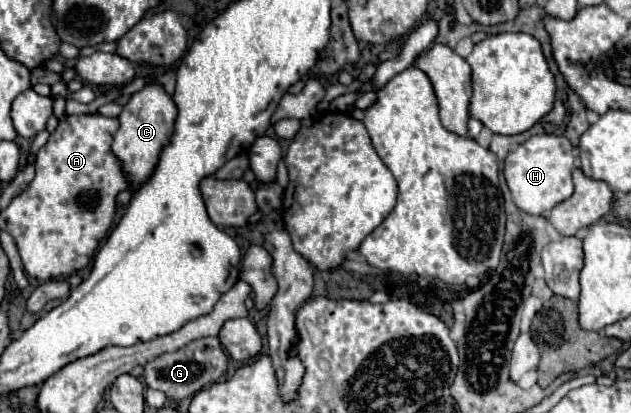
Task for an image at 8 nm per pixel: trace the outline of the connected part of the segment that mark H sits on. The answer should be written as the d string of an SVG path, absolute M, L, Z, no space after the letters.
M537 134L523 142L517 150L513 150L505 158L503 172L517 208L521 208L523 212L545 214L545 210L551 210L561 200L567 200L573 194L573 162L573 146L565 136Z

